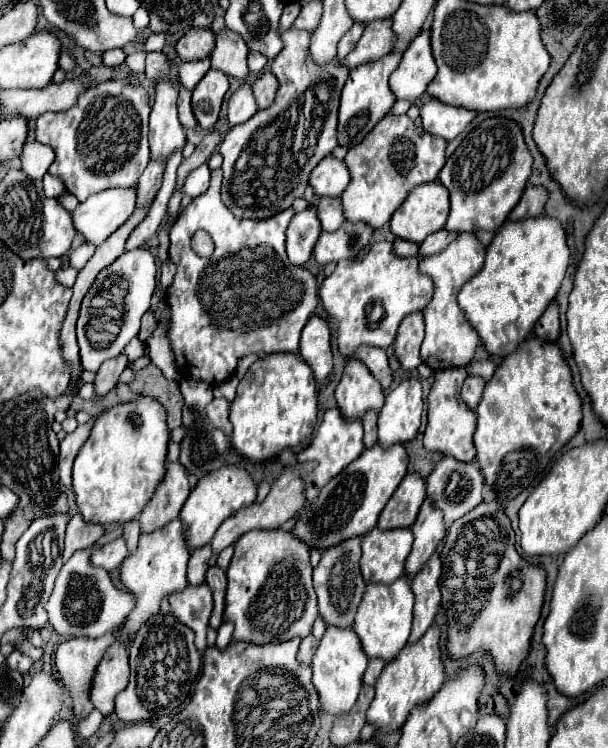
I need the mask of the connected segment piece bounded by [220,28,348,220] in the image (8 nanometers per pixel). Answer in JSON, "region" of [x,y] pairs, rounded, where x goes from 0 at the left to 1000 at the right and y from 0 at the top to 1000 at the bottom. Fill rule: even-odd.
{"region":[[[477,37],[464,45],[467,64],[454,75],[454,80],[447,80],[447,99],[461,110],[451,139],[438,147],[424,147],[408,163],[378,171],[378,176],[368,182],[362,193],[362,206],[368,211],[365,267],[391,291],[434,294],[477,278],[484,265],[500,262],[513,225],[533,209],[539,209],[556,193],[553,190],[556,136],[563,115],[572,104],[572,91],[556,80],[546,80],[546,86],[513,86],[513,72],[507,70],[510,51],[513,51],[510,43],[487,37]]]}

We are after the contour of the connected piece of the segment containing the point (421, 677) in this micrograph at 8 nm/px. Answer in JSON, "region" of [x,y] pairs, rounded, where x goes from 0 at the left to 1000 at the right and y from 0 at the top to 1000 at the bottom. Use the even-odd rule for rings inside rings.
{"region":[[[711,834],[711,840],[704,840],[704,845],[684,861],[668,861],[658,874],[632,890],[618,912],[618,930],[605,947],[605,965],[618,968],[632,979],[645,979],[664,971],[671,952],[684,941],[707,936],[724,922],[730,909],[734,901],[724,872],[724,840],[720,834]]]}

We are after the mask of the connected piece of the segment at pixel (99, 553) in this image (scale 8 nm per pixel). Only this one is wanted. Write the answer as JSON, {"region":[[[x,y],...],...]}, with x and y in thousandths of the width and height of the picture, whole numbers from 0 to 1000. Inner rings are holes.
{"region":[[[191,719],[171,730],[155,733],[155,738],[151,738],[151,754],[164,757],[178,765],[194,759],[204,746],[207,746],[207,722],[204,719]]]}

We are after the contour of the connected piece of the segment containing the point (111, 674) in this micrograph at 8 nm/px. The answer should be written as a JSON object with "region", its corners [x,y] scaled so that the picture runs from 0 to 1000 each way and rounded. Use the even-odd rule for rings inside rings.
{"region":[[[188,858],[171,874],[168,885],[158,893],[148,936],[151,941],[178,957],[188,949],[188,933],[211,914],[211,872],[201,858]]]}

